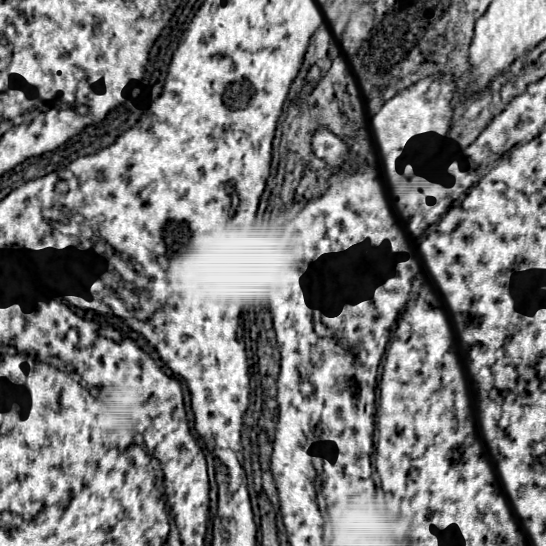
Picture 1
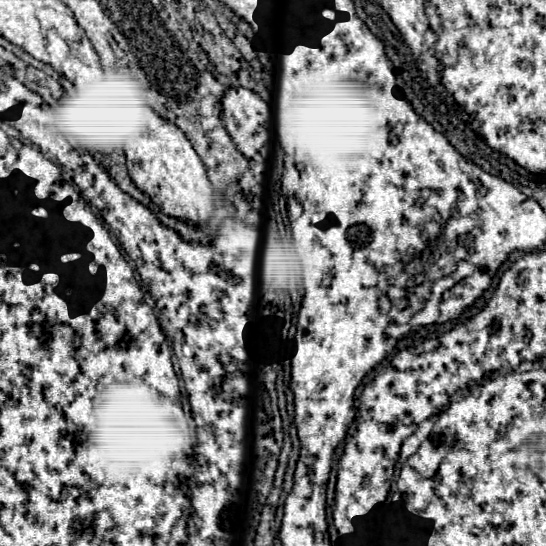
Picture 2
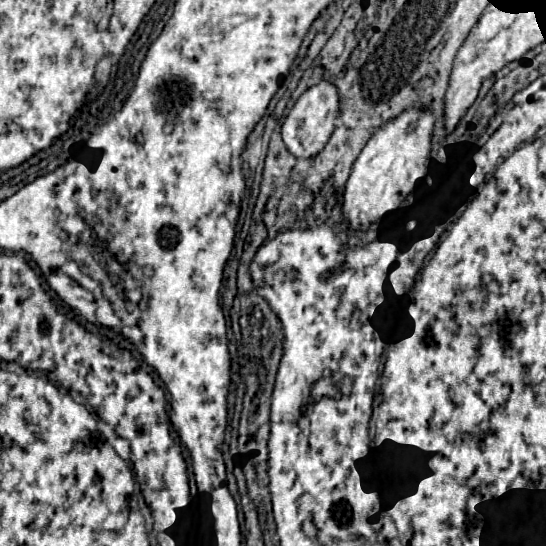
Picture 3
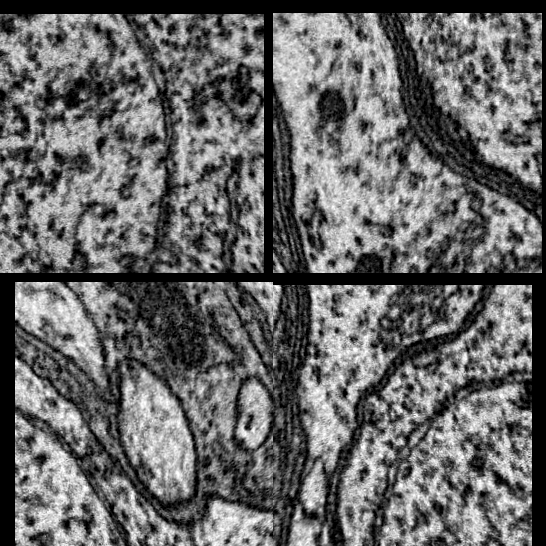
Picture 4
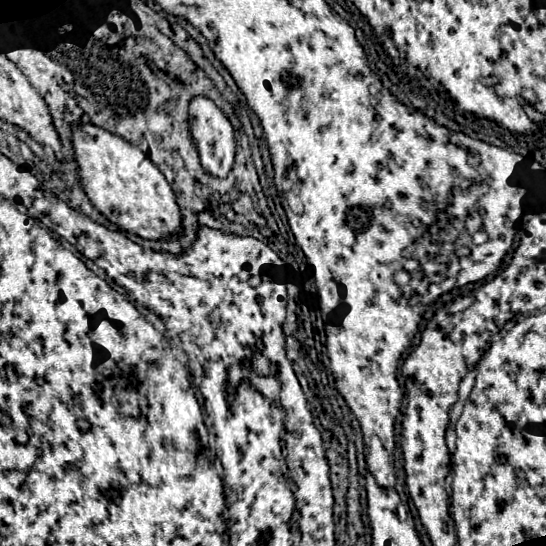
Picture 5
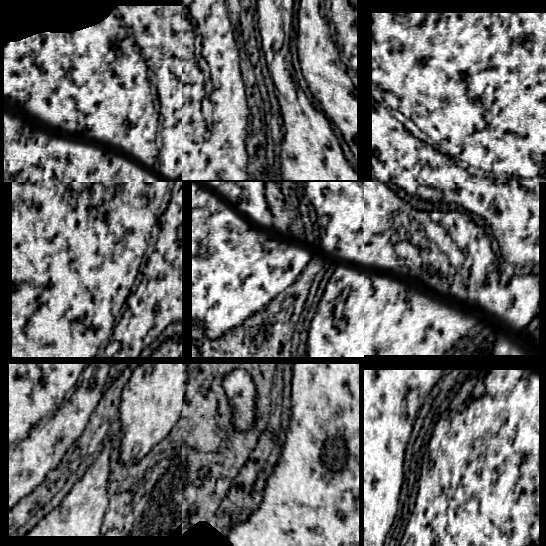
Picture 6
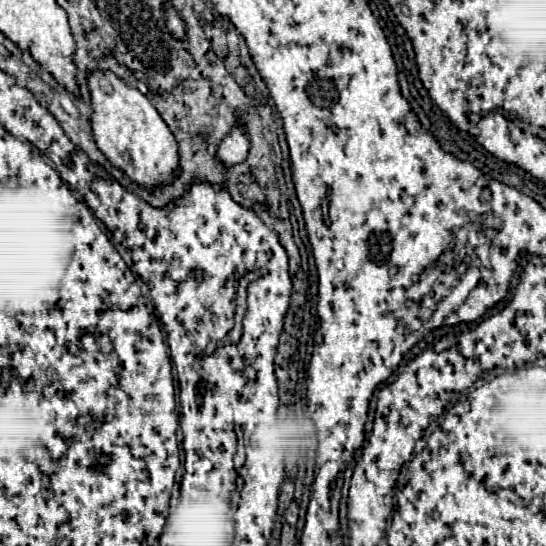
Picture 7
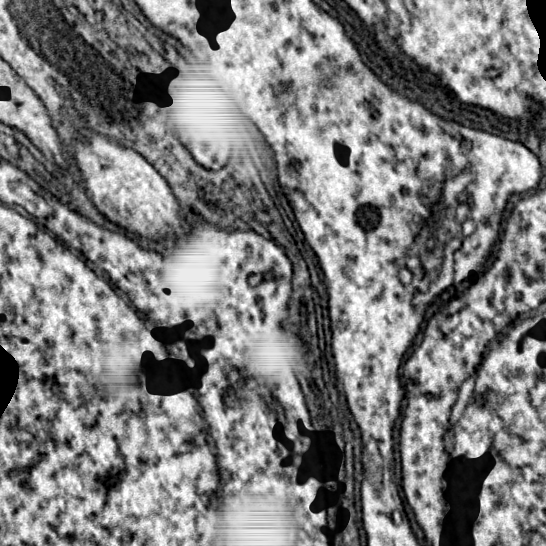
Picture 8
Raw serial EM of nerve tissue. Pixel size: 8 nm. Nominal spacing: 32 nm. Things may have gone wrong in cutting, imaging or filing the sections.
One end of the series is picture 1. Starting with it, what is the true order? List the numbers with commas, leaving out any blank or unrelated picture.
1, 7, 6, 4, 5, 8, 2, 3

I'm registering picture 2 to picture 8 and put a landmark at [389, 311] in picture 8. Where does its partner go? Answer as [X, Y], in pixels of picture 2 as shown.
[357, 333]

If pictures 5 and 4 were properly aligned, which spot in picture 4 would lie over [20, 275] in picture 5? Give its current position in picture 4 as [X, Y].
[56, 512]

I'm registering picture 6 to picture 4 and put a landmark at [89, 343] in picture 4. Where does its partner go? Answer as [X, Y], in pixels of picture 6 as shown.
[101, 488]

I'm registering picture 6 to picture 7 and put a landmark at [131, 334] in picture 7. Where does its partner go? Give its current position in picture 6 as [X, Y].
[136, 203]

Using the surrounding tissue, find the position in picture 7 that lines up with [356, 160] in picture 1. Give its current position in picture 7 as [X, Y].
[205, 166]

